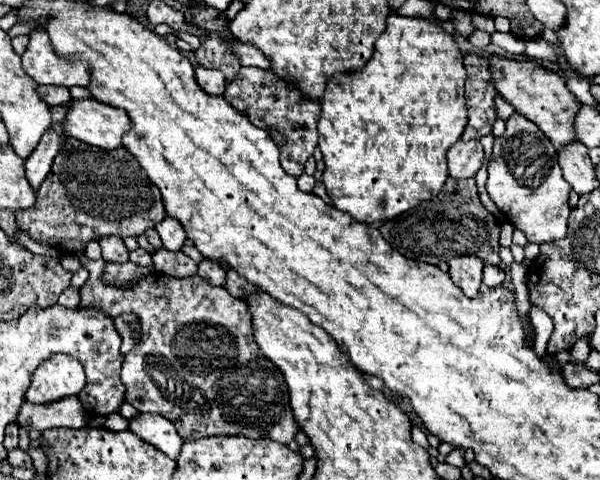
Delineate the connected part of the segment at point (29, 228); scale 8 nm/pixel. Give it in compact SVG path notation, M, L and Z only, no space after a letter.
M70 138L66 142L66 148L56 156L54 166L48 174L48 178L42 182L40 190L36 192L36 206L32 210L18 210L16 212L16 224L26 230L34 240L46 242L54 248L58 248L62 254L76 254L84 252L84 246L90 240L100 240L104 236L142 236L148 228L154 228L158 222L162 222L166 216L160 190L150 182L144 174L142 166L136 162L136 158L126 150L96 150L94 146L88 146L76 138Z

